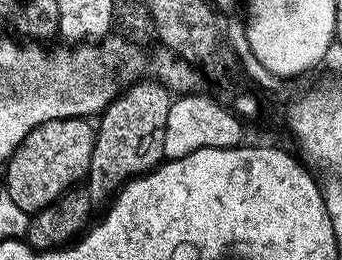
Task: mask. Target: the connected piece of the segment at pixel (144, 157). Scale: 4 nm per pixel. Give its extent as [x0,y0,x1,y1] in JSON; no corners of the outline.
[88,80,172,203]

